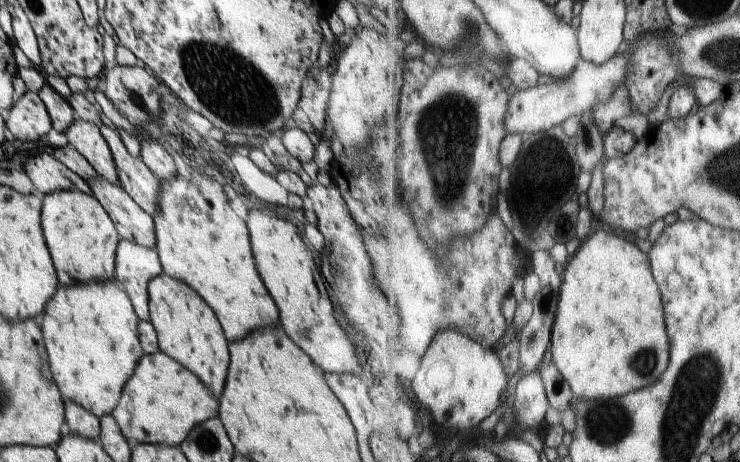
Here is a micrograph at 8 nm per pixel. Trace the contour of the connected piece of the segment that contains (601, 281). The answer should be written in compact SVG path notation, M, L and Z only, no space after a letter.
M600 229L594 233L578 251L575 257L570 258L565 271L565 283L561 298L559 315L555 326L552 342L552 353L554 362L558 368L566 375L568 382L572 385L578 399L586 400L604 400L615 399L618 397L632 394L638 390L652 386L658 382L664 372L670 368L672 363L672 338L668 334L668 324L666 324L666 300L662 296L662 288L656 280L655 270L652 266L652 257L650 253L644 252L638 244L618 236L615 232L610 233L608 230Z

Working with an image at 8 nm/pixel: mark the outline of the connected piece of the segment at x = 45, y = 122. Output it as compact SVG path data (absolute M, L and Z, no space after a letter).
M29 89L5 112L5 123L15 139L32 142L46 136L53 124L38 93Z

